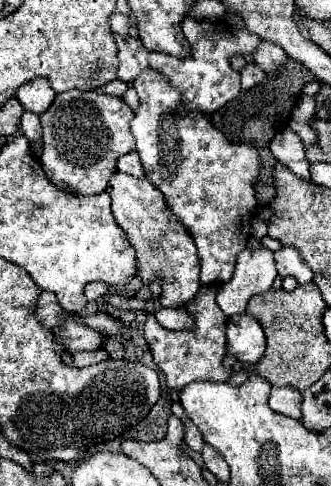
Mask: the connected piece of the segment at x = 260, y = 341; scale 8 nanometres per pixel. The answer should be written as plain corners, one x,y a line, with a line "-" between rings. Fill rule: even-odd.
236,314
228,320
228,354
234,354
244,366
256,364
266,348
266,338
260,322
250,314

